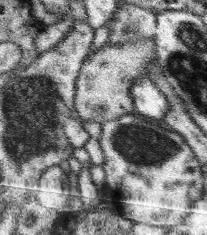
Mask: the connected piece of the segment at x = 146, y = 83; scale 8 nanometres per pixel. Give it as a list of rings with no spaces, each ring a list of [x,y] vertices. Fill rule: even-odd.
[[[147,76],[137,78],[131,92],[136,114],[162,122],[164,113],[173,108],[154,84],[154,80]]]

